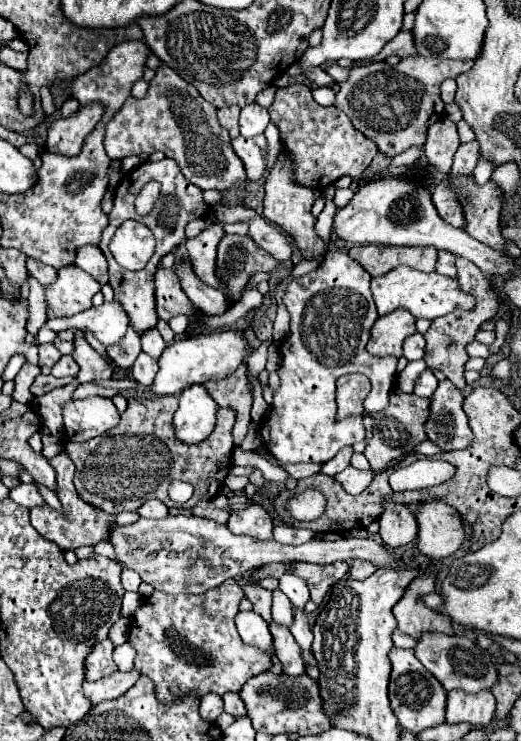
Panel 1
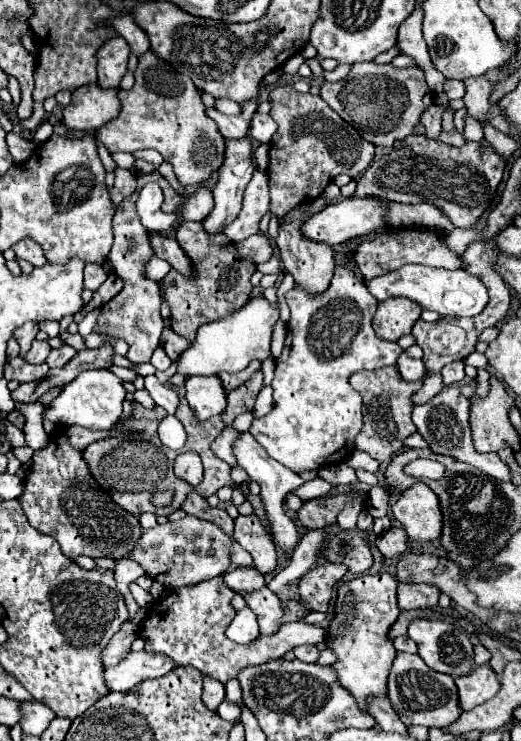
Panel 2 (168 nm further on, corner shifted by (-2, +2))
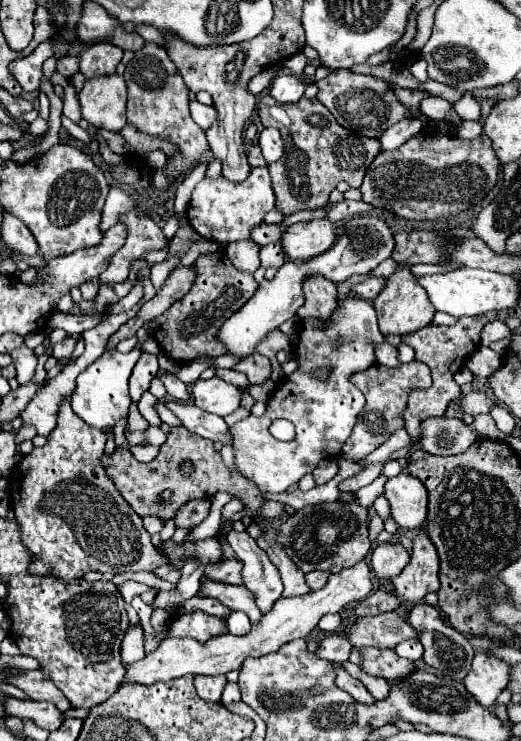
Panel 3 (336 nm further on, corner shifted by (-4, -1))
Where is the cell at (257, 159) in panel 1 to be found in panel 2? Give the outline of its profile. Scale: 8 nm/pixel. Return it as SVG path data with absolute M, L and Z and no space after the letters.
M267 86L259 87L255 99L244 103L243 112L239 117L223 115L223 113L219 113L215 107L205 109L205 113L207 113L207 117L211 117L211 119L217 123L219 133L221 133L225 139L241 139L241 137L247 135L247 131L249 131L249 121L251 121L253 114L257 110L257 104L261 96L265 94L267 90Z

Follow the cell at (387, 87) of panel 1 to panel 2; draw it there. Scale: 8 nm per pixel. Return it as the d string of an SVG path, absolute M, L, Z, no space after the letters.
M355 63L349 71L349 75L337 83L323 83L321 85L321 99L327 101L327 105L349 125L353 125L369 143L393 149L393 145L407 135L415 133L413 127L419 125L421 113L433 103L433 93L425 83L425 75L419 67L411 69L397 69L393 65L377 65L377 63Z

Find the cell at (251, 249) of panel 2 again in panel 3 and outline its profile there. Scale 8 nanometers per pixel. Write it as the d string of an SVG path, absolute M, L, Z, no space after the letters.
M253 240L231 242L225 248L225 252L227 252L229 260L233 262L233 266L241 268L243 272L251 272L251 274L261 266L261 262L259 262L259 250L261 250L261 246L255 244Z

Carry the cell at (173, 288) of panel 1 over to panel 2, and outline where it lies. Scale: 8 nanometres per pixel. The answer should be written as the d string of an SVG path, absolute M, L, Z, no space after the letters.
M201 222L179 223L175 237L193 264L193 275L183 276L171 269L165 277L165 299L171 307L171 329L187 341L193 341L203 323L217 321L249 301L253 289L249 279L255 265L241 259L235 245L223 233L209 234Z

